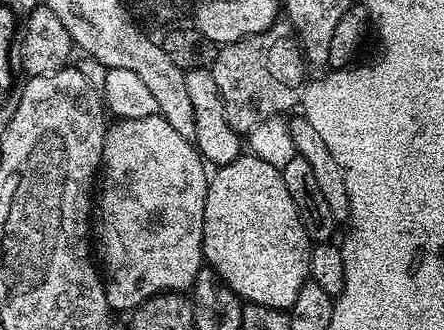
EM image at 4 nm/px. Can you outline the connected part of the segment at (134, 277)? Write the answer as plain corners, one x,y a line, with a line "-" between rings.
159,114
147,116
146,118
117,119
115,122
108,124
108,132
104,135
100,162
104,189
101,192
99,189
98,211
94,216
94,252
98,257
99,267
102,269
104,293
108,299
109,309
115,310
117,313
119,313
118,311
127,313
160,292
184,292
191,289
194,278
200,273
200,269
205,263
204,247
202,246
202,222
206,210
206,190
210,179
206,161
200,155
195,143
189,137
178,134
178,130
174,130
174,126
170,126
170,122
166,122
163,116

